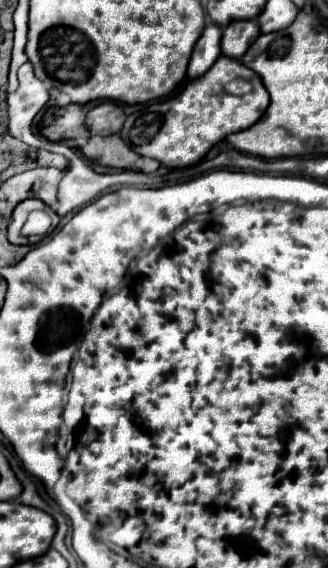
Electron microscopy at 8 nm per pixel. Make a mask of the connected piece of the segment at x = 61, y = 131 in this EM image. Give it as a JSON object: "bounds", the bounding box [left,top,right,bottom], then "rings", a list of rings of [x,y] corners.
{"bounds":[42,105,90,141],"rings":[[[68,105],[62,109],[56,109],[52,115],[52,121],[42,127],[44,137],[50,141],[62,141],[62,139],[76,139],[76,137],[88,137],[88,129],[84,125],[86,109],[90,105]]]}

